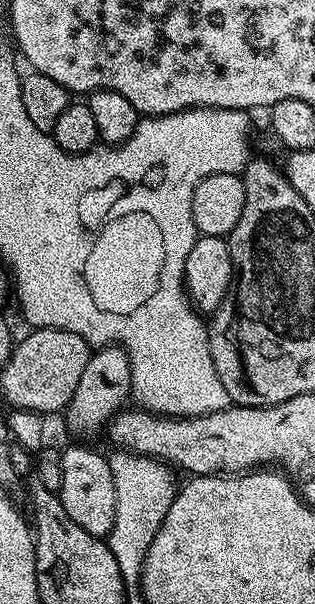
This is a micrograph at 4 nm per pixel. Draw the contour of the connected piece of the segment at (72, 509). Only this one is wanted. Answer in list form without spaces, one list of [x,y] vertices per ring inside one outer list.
[[[62,448],[64,482],[57,495],[68,515],[88,534],[105,538],[116,522],[116,486],[112,482],[110,461],[90,448]]]

